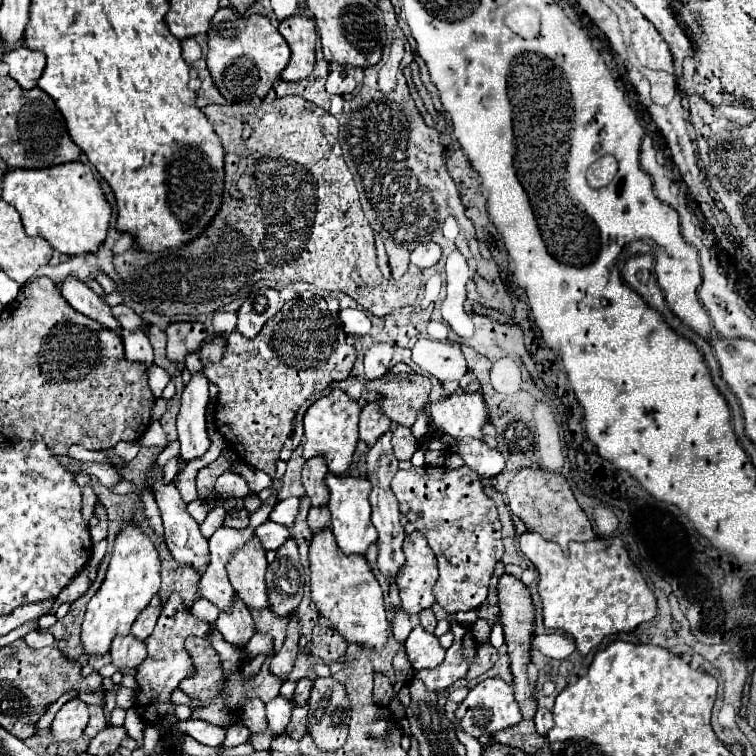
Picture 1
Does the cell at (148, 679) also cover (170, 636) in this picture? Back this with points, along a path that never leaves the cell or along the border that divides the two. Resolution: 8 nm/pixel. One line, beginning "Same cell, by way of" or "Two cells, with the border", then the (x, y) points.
Same cell, by way of (155, 681), (165, 672)

